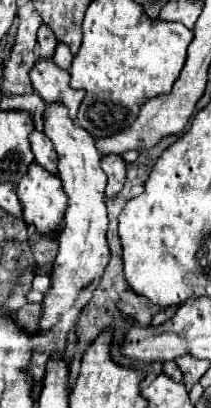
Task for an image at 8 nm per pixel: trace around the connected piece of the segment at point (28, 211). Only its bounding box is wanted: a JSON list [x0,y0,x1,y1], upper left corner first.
[18,162,68,234]

